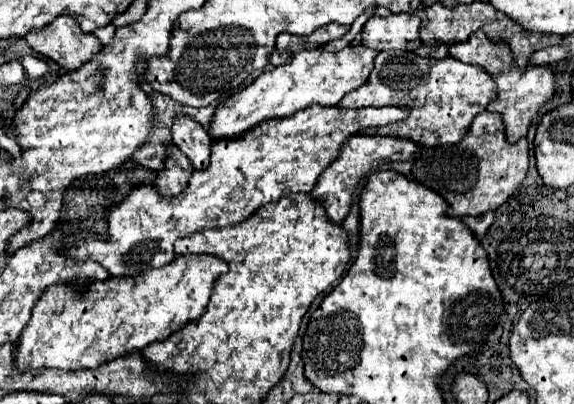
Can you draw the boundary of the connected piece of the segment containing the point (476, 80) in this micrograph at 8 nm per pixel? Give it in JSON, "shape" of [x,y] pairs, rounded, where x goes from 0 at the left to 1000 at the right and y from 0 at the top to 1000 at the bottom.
{"shape":[[[664,126],[653,146],[653,171],[646,176],[639,205],[605,230],[591,250],[591,265],[716,265],[709,295],[657,319],[632,319],[629,329],[713,339],[737,364],[761,364],[796,354],[814,334],[814,309],[821,309],[828,285],[841,280],[848,260],[862,245],[862,215],[855,215],[855,200],[862,196],[845,171],[834,171],[831,161],[814,161],[789,141],[761,151],[751,141],[730,141],[716,126]]]}

